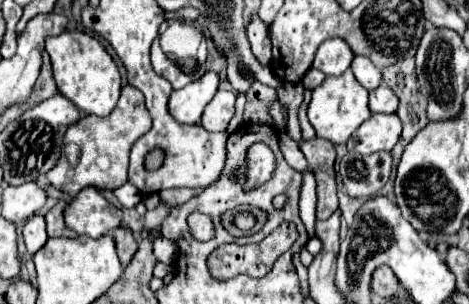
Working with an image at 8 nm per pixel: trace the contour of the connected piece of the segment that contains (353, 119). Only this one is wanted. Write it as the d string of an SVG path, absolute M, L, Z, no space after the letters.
M348 69L338 77L326 77L322 85L312 91L312 101L308 105L308 119L316 129L316 135L332 143L346 143L350 135L372 117L368 109L368 91L356 81L354 73Z

